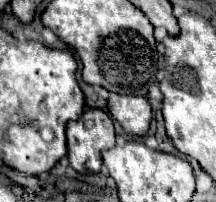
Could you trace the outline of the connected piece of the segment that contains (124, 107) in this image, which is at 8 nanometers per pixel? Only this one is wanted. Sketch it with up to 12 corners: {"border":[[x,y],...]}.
{"border":[[110,94],[108,112],[128,134],[148,132],[148,98]]}

